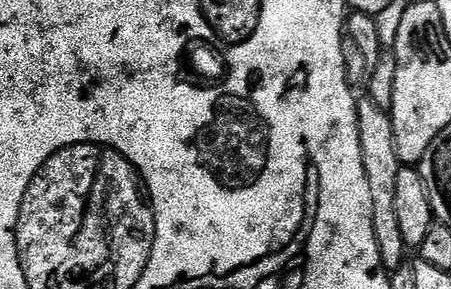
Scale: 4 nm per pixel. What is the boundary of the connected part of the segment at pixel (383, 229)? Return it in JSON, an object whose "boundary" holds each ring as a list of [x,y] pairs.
{"boundary":[[[361,98],[356,104],[358,113],[358,137],[362,145],[362,165],[366,169],[366,181],[370,185],[370,201],[374,201],[374,237],[378,241],[380,256],[389,272],[396,271],[405,262],[406,248],[402,233],[398,230],[398,216],[394,214],[394,192],[401,169],[398,149],[394,145],[394,125],[388,111],[378,109],[374,101]]]}

